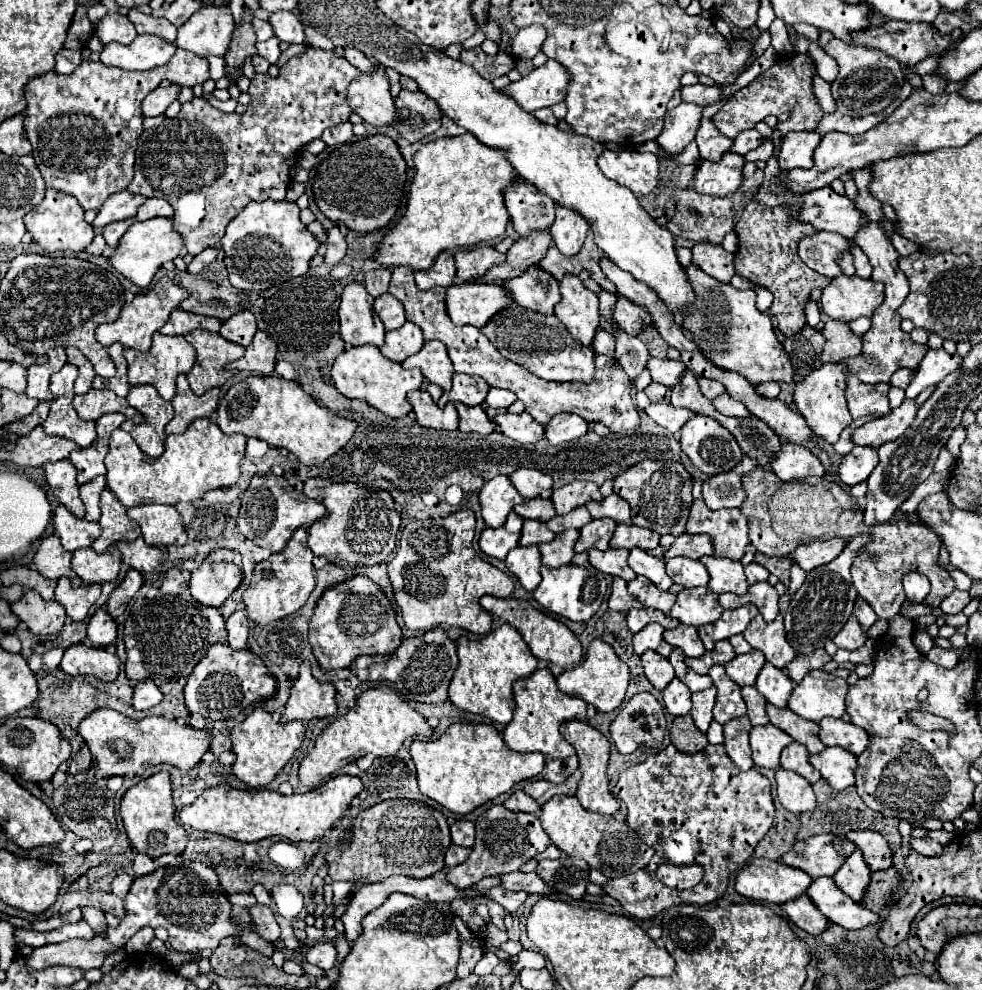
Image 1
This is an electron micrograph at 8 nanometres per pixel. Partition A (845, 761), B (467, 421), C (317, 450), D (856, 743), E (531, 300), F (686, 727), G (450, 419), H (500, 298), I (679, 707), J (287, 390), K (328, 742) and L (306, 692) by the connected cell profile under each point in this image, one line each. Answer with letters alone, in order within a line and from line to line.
A
B
C J
D
E
F
G
H
I
K
L

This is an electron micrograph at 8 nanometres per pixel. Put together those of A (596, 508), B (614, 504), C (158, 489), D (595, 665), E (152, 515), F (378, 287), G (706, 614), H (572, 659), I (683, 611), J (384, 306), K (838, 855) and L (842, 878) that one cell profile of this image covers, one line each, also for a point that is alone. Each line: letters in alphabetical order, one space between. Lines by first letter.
A B
C
D
E
F
G I
H
J
K
L

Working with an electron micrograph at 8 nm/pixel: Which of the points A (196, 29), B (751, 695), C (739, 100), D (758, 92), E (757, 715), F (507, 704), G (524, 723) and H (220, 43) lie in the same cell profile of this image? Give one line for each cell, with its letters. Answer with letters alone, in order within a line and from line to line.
A H
B E
C D
F
G

